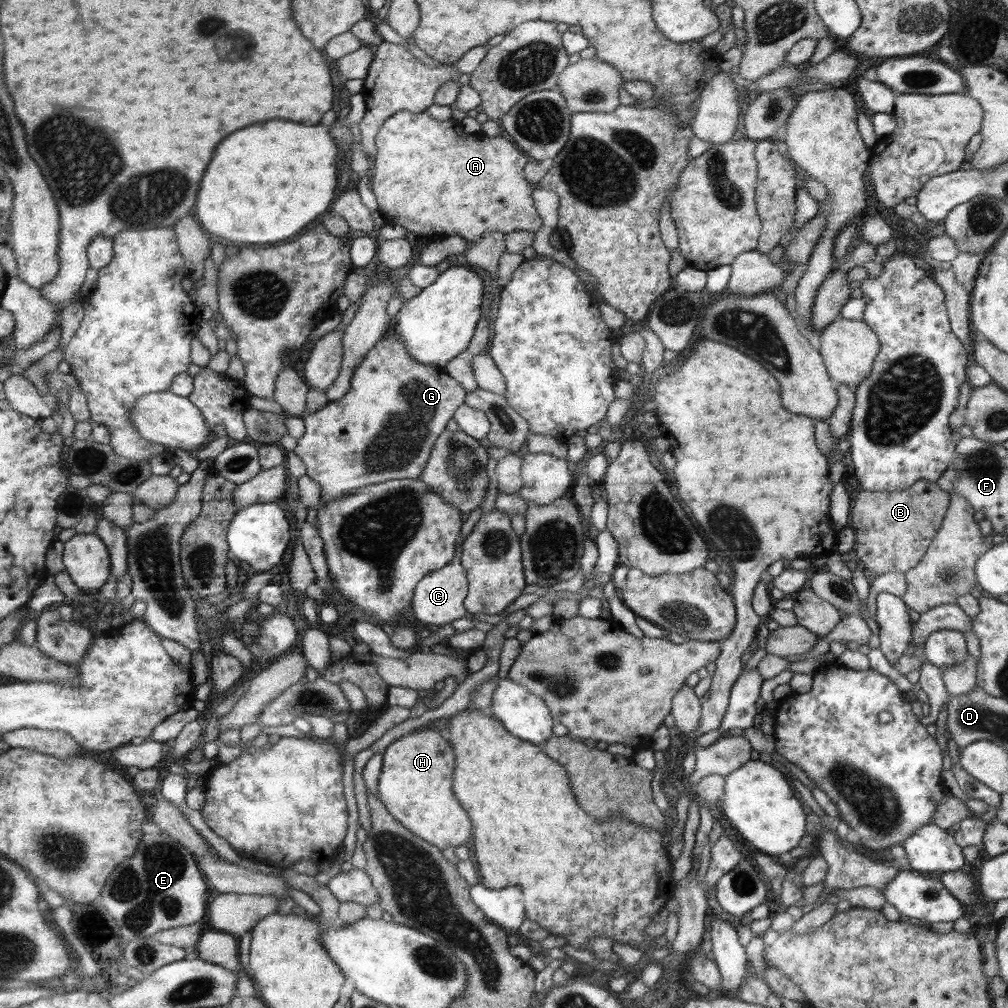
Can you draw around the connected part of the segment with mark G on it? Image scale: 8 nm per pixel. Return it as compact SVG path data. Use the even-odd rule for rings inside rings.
M389 328L385 333L385 336L372 347L366 356L354 367L354 372L352 373L352 379L350 379L350 388L347 390L347 394L337 402L328 402L324 408L320 408L314 414L306 415L303 418L305 424L305 431L302 438L299 438L296 442L296 448L292 451L293 454L299 456L304 464L306 465L306 474L320 484L321 486L321 497L320 506L326 505L340 497L352 495L352 493L357 492L358 489L362 487L378 484L381 482L386 482L394 479L418 479L422 474L424 467L426 466L427 460L429 459L433 444L436 439L444 430L446 430L446 425L448 420L454 416L455 411L462 405L465 404L465 397L467 393L464 388L454 380L448 373L443 369L436 368L436 366L424 366L416 360L412 360L406 352L406 348L399 342L399 339L395 336L393 331Z

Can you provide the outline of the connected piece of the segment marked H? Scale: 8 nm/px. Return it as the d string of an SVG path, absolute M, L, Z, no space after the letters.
M436 729L414 731L392 742L383 754L383 764L377 783L377 793L387 812L414 836L430 842L441 851L462 846L472 836L472 824L466 812L452 794L455 757L450 743Z

